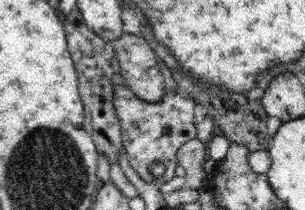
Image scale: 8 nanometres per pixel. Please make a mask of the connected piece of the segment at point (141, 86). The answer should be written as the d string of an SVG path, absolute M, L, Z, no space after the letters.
M123 32L111 46L115 51L117 71L131 91L150 102L162 98L165 94L163 76L148 41L140 35Z

